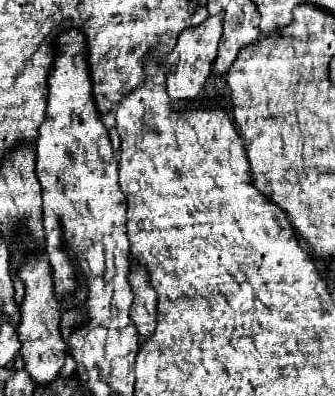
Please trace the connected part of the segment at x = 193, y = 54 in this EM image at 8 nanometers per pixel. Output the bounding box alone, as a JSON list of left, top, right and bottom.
[164,16,224,100]

